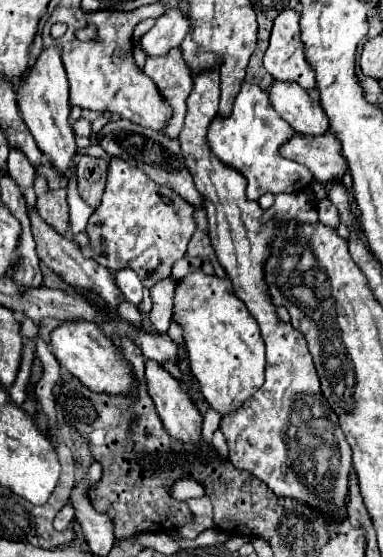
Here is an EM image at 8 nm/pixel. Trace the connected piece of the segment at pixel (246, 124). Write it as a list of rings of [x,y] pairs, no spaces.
[[[243,82],[241,92],[235,98],[233,112],[229,118],[215,118],[207,132],[207,142],[211,152],[229,168],[241,172],[249,186],[247,198],[259,200],[263,194],[281,194],[281,192],[301,192],[313,182],[313,174],[279,154],[279,146],[293,134],[293,128],[273,110],[267,92],[263,92],[257,84]]]

